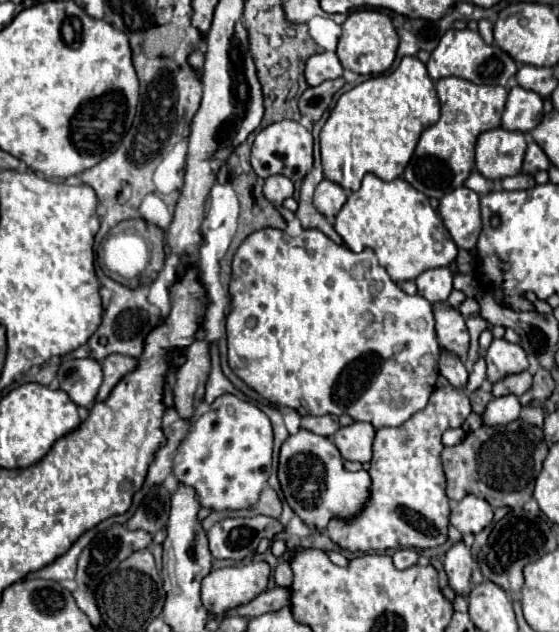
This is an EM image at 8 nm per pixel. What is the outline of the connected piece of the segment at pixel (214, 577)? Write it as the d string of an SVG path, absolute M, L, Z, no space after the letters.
M253 560L245 566L227 566L227 568L211 570L203 578L203 584L201 584L201 602L211 614L221 616L223 612L227 612L231 608L249 604L253 598L257 598L261 592L265 592L267 584L269 584L269 576L271 576L271 568L263 560Z

